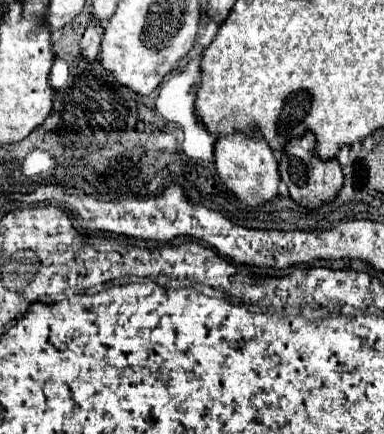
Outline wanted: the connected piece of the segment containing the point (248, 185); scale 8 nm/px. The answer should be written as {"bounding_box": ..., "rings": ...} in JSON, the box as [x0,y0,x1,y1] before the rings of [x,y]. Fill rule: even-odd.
{"bounding_box":[214,131,280,207],"rings":[[[236,131],[230,137],[218,139],[214,149],[214,159],[216,159],[218,177],[222,179],[222,183],[246,207],[258,207],[258,205],[270,203],[280,195],[278,193],[278,183],[280,183],[278,161],[276,161],[276,155],[270,151],[268,143],[260,135],[244,137],[242,133]]]}

